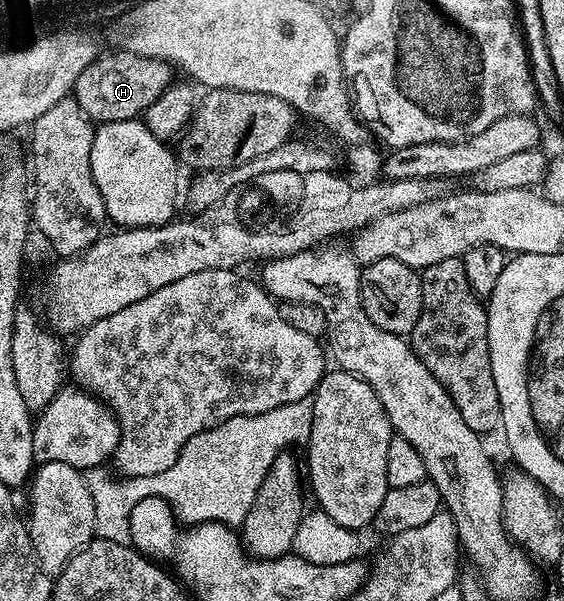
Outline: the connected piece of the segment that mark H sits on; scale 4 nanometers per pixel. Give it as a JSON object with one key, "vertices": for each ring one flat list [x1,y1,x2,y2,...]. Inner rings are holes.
{"vertices":[[118,49,117,54,102,53,93,63,88,64,79,78,75,80,71,96,77,101,77,107,81,113,89,117,90,122,100,124,102,122,114,122,115,120,131,120,141,118,145,110,153,101,159,98,160,94,174,81,175,70,168,62,158,58,148,58,132,54,130,50]]}

